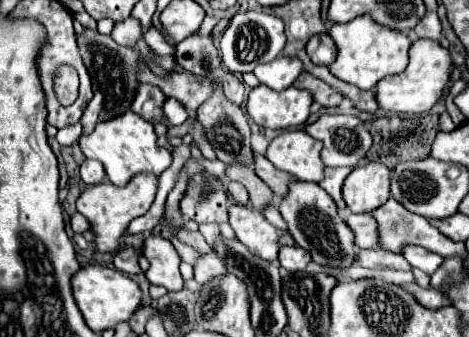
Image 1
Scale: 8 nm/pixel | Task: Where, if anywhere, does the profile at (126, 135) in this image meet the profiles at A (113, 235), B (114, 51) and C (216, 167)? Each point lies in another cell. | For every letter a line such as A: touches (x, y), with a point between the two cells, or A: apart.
A: touches (131, 179)
B: touches (105, 120)
C: apart

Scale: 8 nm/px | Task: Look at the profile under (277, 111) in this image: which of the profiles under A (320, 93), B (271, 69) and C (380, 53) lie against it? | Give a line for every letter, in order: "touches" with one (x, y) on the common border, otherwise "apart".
A: touches (306, 89)
B: touches (274, 88)
C: apart

